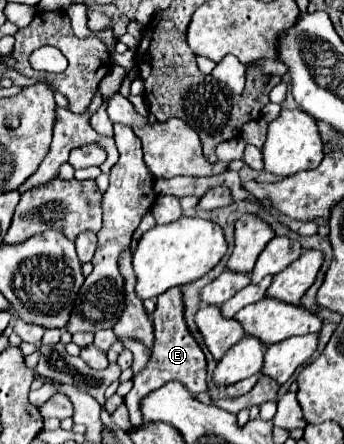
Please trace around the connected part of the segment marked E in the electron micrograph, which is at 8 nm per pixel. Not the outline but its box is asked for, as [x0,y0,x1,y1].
[125,288,207,426]

